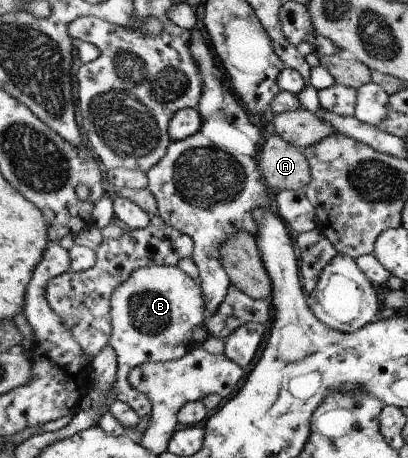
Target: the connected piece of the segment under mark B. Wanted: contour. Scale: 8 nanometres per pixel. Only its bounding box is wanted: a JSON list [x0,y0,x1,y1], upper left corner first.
[109,265,205,417]

